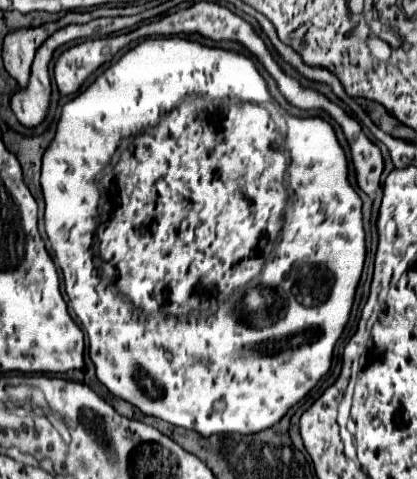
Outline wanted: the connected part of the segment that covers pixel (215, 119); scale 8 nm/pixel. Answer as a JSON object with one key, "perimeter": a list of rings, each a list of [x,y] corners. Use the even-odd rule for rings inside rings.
{"perimeter":[[[179,36],[147,38],[129,52],[125,52],[81,94],[77,94],[63,106],[55,138],[43,154],[40,185],[45,201],[45,232],[56,264],[61,266],[65,292],[69,296],[75,320],[89,338],[89,358],[95,364],[99,382],[105,384],[113,396],[133,404],[143,414],[161,418],[179,428],[193,430],[203,438],[229,432],[255,434],[259,430],[271,428],[291,410],[293,404],[297,404],[303,396],[309,394],[309,390],[317,386],[317,382],[331,370],[335,342],[339,340],[345,330],[345,324],[349,322],[351,308],[355,302],[355,290],[361,280],[367,252],[361,212],[363,202],[353,184],[349,182],[349,162],[333,126],[319,116],[299,118],[285,112],[289,122],[289,134],[285,132],[285,138],[281,138],[279,126],[269,116],[269,110],[263,106],[269,100],[269,86],[249,56],[219,46],[205,46],[197,40],[185,40]],[[125,138],[133,140],[121,150],[119,160],[111,162],[119,142]],[[287,188],[293,192],[295,204],[291,214],[285,214],[289,202]],[[253,278],[259,278],[263,286],[273,288],[253,290],[267,306],[263,306],[263,310],[255,310],[253,306],[249,306],[247,292],[237,294],[235,300],[229,302],[235,290],[239,286],[245,286]],[[211,310],[215,310],[213,318],[205,318],[203,312]],[[159,312],[171,314],[171,318],[161,318]]]}

